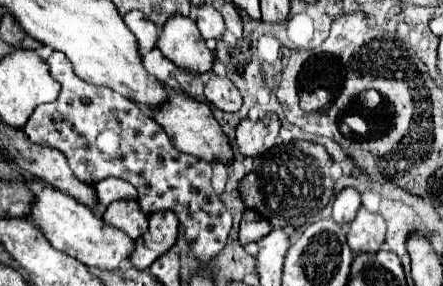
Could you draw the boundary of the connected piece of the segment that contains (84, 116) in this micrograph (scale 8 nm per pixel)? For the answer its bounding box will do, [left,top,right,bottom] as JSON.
[23,51,233,263]

